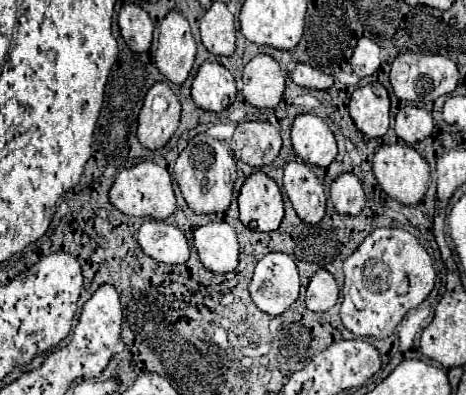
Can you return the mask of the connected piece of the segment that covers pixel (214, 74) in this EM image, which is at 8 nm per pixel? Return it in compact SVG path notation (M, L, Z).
M204 62L192 82L192 100L202 110L226 110L236 100L236 82L228 68L218 62Z

